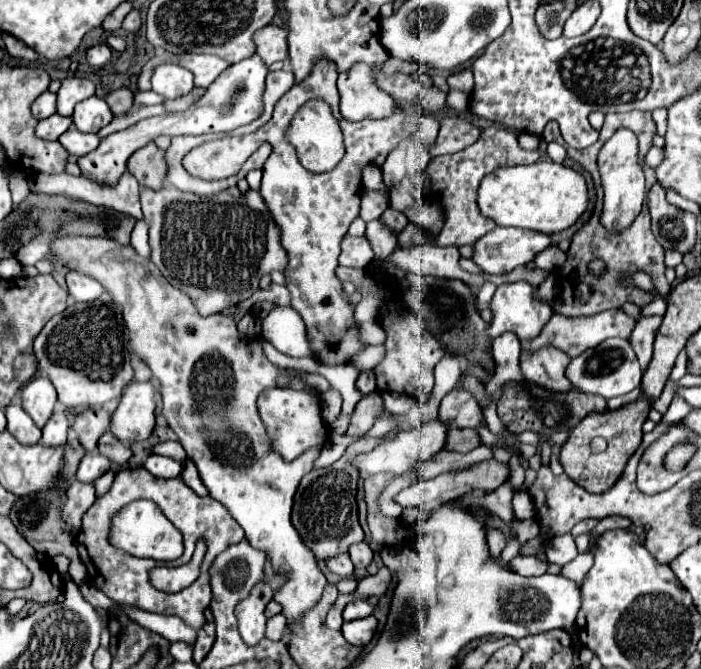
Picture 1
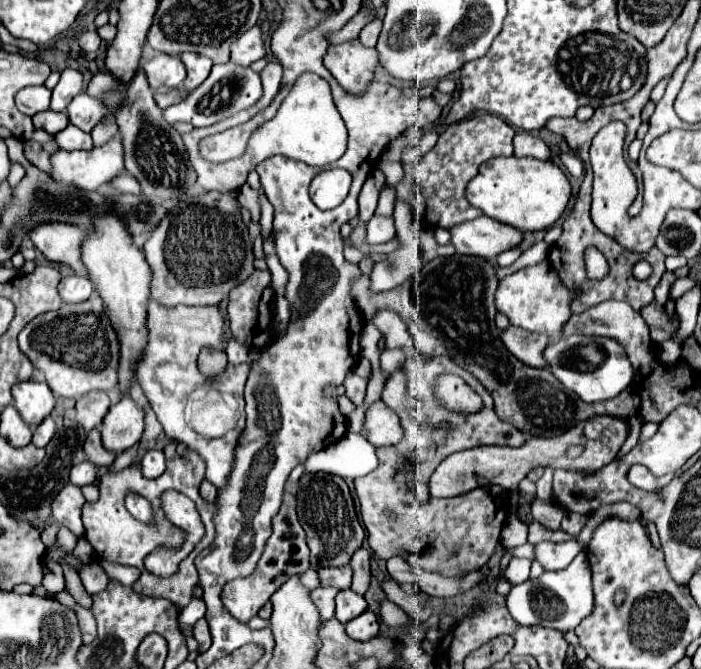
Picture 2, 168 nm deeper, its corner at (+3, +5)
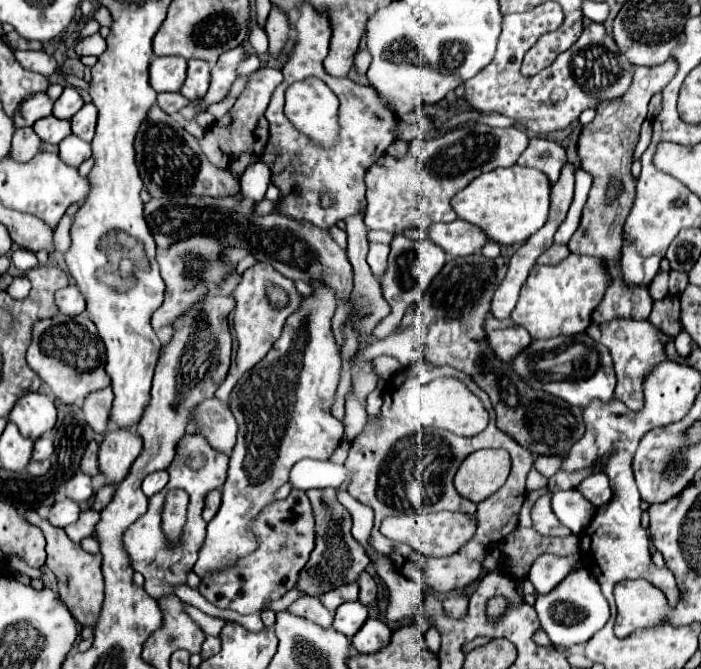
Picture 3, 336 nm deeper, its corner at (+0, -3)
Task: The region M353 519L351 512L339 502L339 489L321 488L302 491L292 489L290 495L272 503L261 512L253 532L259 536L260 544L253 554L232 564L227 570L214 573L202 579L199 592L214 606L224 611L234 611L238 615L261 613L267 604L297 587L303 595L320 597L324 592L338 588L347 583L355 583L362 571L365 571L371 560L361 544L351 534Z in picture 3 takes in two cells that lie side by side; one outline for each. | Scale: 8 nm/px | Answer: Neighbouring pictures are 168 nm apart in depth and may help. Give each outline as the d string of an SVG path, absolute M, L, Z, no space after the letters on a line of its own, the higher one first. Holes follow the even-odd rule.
M321 488L306 491L315 521L315 547L306 567L300 572L297 588L303 595L320 597L324 592L347 583L355 583L371 560L351 534L351 512L339 502L339 489Z
M292 489L290 495L272 503L261 512L253 532L259 536L260 544L253 554L232 564L227 570L202 579L199 592L214 606L238 615L261 613L267 604L297 587L302 568L315 547L315 521L310 499L306 491Z

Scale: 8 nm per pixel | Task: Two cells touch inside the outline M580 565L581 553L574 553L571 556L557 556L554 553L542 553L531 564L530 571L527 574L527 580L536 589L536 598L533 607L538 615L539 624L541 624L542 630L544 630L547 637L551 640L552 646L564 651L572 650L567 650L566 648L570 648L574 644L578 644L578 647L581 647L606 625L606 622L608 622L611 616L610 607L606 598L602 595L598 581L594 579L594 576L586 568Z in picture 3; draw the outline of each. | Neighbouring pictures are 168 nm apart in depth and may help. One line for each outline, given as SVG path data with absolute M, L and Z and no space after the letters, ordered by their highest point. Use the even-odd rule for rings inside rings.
M542 553L531 564L527 574L537 594L546 594L560 584L581 565L581 553L571 556L557 556L554 553Z
M578 567L569 576L566 576L565 580L562 580L560 584L557 584L553 590L546 594L535 594L534 609L538 615L539 624L541 624L542 630L546 633L547 637L551 640L553 647L564 651L570 651L566 648L578 644L581 647L586 643L594 634L599 632L603 626L606 625L610 618L610 607L606 598L602 595L601 588L598 585L598 581L594 579L594 576L590 574L584 567Z

